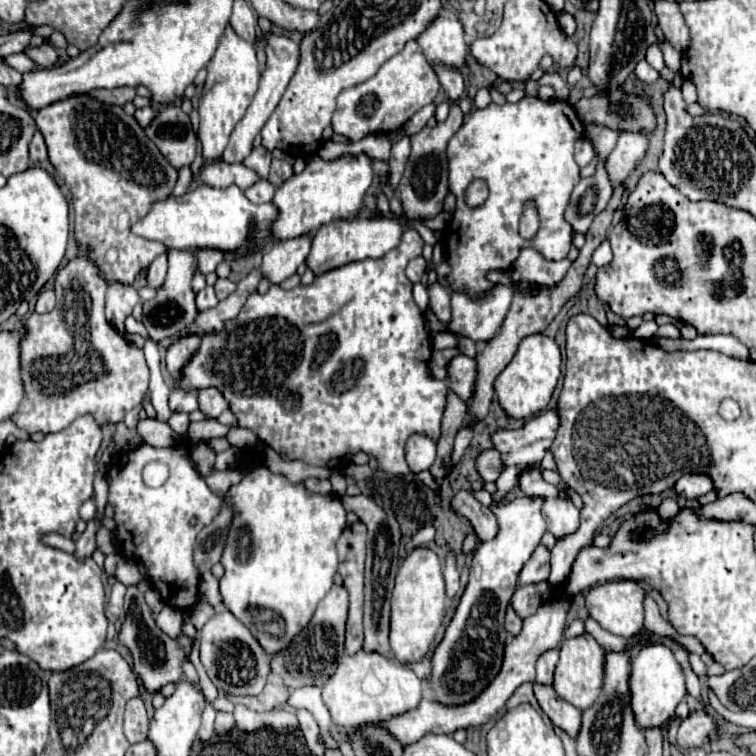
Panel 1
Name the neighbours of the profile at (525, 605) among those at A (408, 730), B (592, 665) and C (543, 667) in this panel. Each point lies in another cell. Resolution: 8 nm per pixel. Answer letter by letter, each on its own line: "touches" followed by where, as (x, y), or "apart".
A: touches (538, 606)
B: apart
C: apart

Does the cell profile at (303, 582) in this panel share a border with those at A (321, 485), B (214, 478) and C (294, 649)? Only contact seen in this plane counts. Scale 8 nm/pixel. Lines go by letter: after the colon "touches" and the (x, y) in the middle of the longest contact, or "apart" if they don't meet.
A: touches (315, 492)
B: touches (233, 484)
C: touches (306, 624)

